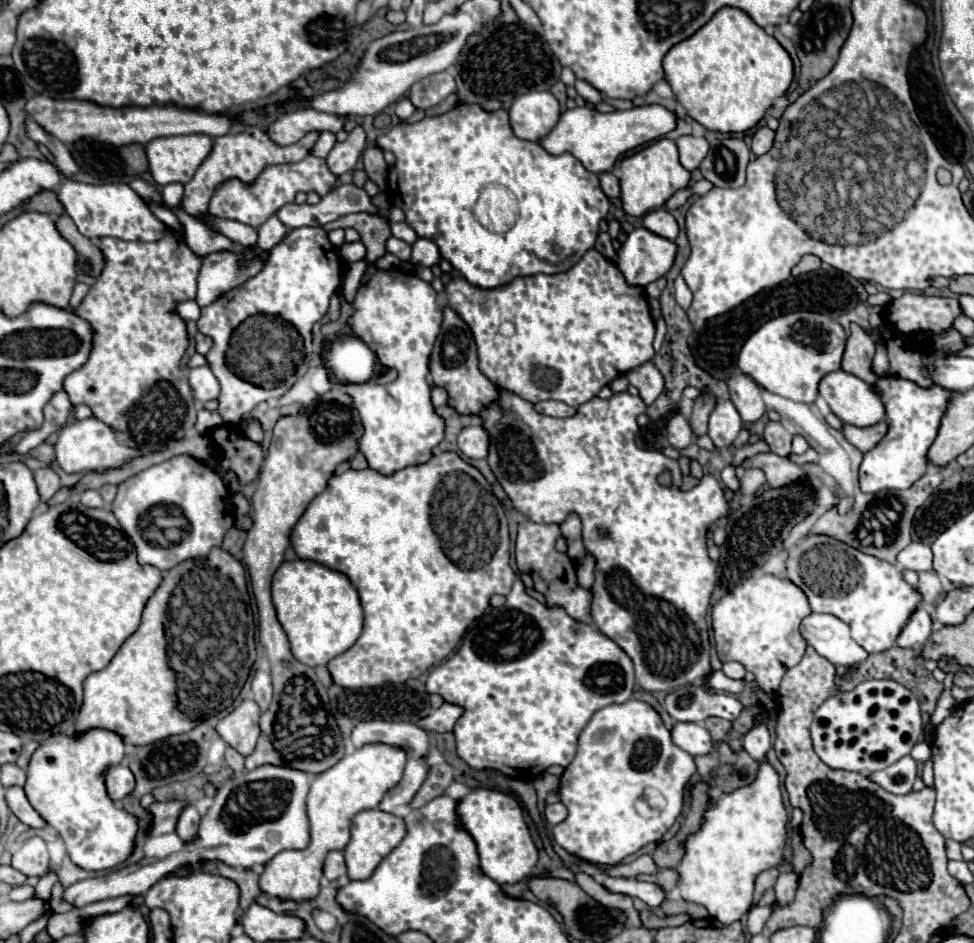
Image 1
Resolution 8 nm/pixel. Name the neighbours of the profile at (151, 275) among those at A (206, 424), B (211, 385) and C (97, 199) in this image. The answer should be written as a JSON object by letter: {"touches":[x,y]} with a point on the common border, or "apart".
{"A":{"touches":[196,417]},"B":{"touches":[190,388]},"C":{"touches":[133,240]}}

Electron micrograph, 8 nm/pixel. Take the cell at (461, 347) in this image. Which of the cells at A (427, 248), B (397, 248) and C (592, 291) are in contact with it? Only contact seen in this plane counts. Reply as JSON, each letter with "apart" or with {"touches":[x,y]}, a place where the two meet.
{"A":"apart","B":"apart","C":{"touches":[475,343]}}

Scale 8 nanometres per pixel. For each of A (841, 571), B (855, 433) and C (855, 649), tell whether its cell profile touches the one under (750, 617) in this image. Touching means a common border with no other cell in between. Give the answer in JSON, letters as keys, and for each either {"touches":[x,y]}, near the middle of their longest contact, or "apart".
{"A":{"touches":[802,590]},"B":"apart","C":{"touches":[800,631]}}

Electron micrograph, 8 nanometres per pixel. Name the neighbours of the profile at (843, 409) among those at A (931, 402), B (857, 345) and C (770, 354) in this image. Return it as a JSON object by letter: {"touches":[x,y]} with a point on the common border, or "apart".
{"A":{"touches":[881,399]},"B":{"touches":[857,377]},"C":{"touches":[823,377]}}

